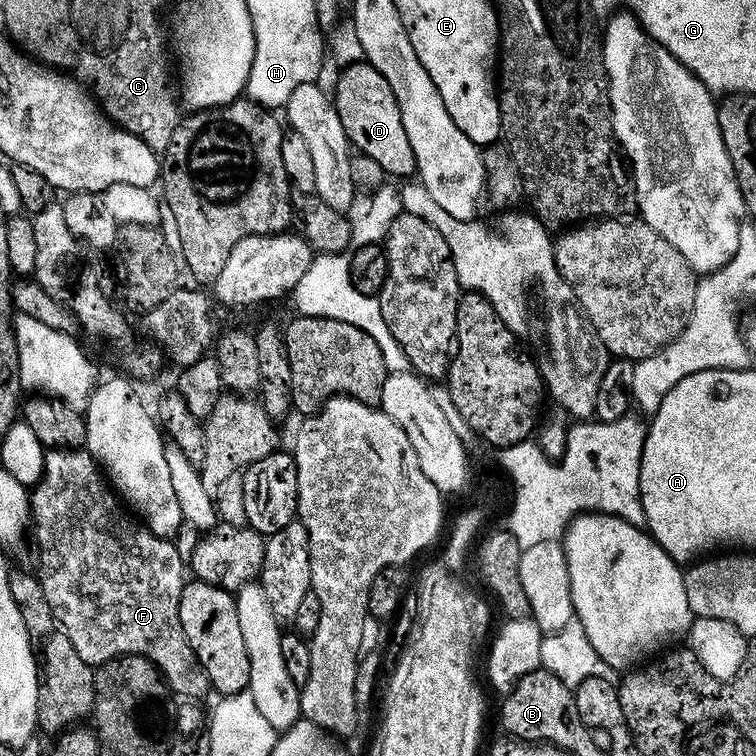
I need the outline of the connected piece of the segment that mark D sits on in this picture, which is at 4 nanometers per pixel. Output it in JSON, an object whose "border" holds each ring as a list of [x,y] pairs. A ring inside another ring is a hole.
{"border":[[[367,62],[349,64],[339,71],[334,103],[338,118],[342,118],[342,130],[346,130],[349,145],[359,155],[374,158],[374,162],[378,162],[378,166],[382,166],[389,177],[411,177],[416,170],[414,146],[410,146],[410,138],[406,138],[402,114],[398,110],[398,98],[394,98],[390,82],[386,82],[386,78],[382,78],[382,74],[378,74],[378,70],[374,70],[374,66]]]}

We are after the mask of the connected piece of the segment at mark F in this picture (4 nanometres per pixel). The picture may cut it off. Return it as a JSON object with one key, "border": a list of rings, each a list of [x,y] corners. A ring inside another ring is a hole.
{"border":[[[83,447],[45,451],[44,472],[31,489],[30,503],[30,524],[40,543],[38,579],[57,625],[74,642],[78,658],[99,666],[115,656],[145,656],[163,674],[169,689],[184,696],[180,698],[200,698],[196,696],[210,692],[206,670],[198,662],[180,621],[186,563],[169,537],[154,535],[139,519],[131,520],[120,509],[121,501],[96,459]]]}

